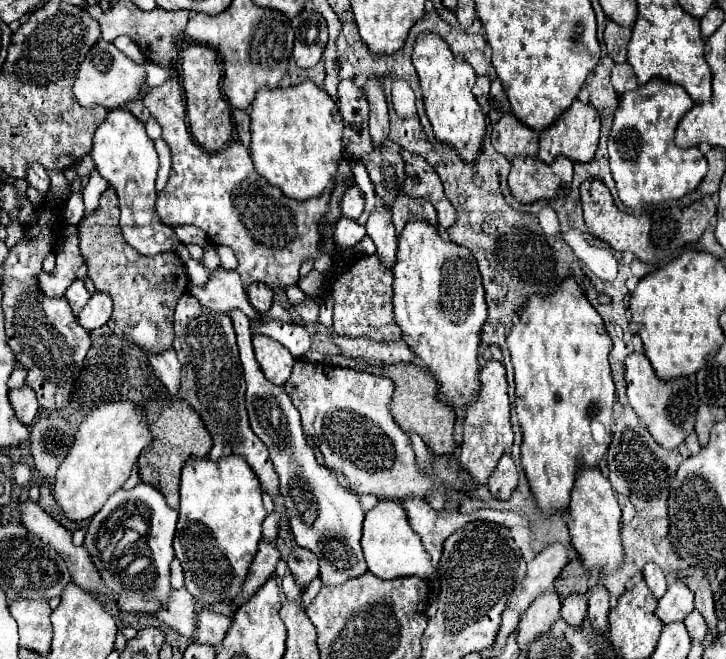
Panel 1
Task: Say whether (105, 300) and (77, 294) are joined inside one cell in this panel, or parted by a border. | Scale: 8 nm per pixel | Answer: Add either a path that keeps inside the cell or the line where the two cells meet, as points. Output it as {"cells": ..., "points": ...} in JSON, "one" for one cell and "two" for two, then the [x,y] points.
{"cells":"two","points":[[77,317],[80,315],[81,309],[84,308],[84,306],[88,303],[88,300],[91,298],[91,295]]}

